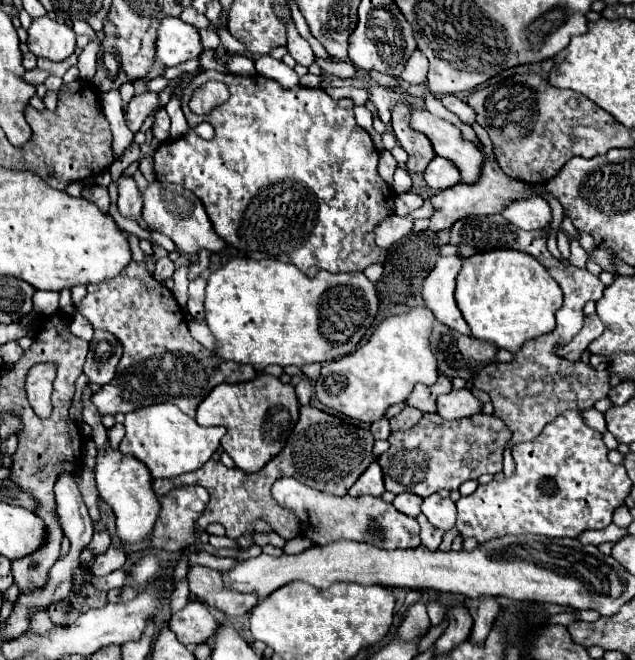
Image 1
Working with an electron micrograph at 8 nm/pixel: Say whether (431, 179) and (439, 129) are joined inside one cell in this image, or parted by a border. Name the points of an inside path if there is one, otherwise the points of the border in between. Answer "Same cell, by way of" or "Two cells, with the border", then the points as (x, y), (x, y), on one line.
Two cells, with the border (437, 155), (442, 156), (442, 158), (447, 158), (448, 160), (450, 160), (450, 162), (453, 162), (460, 171), (461, 179)

